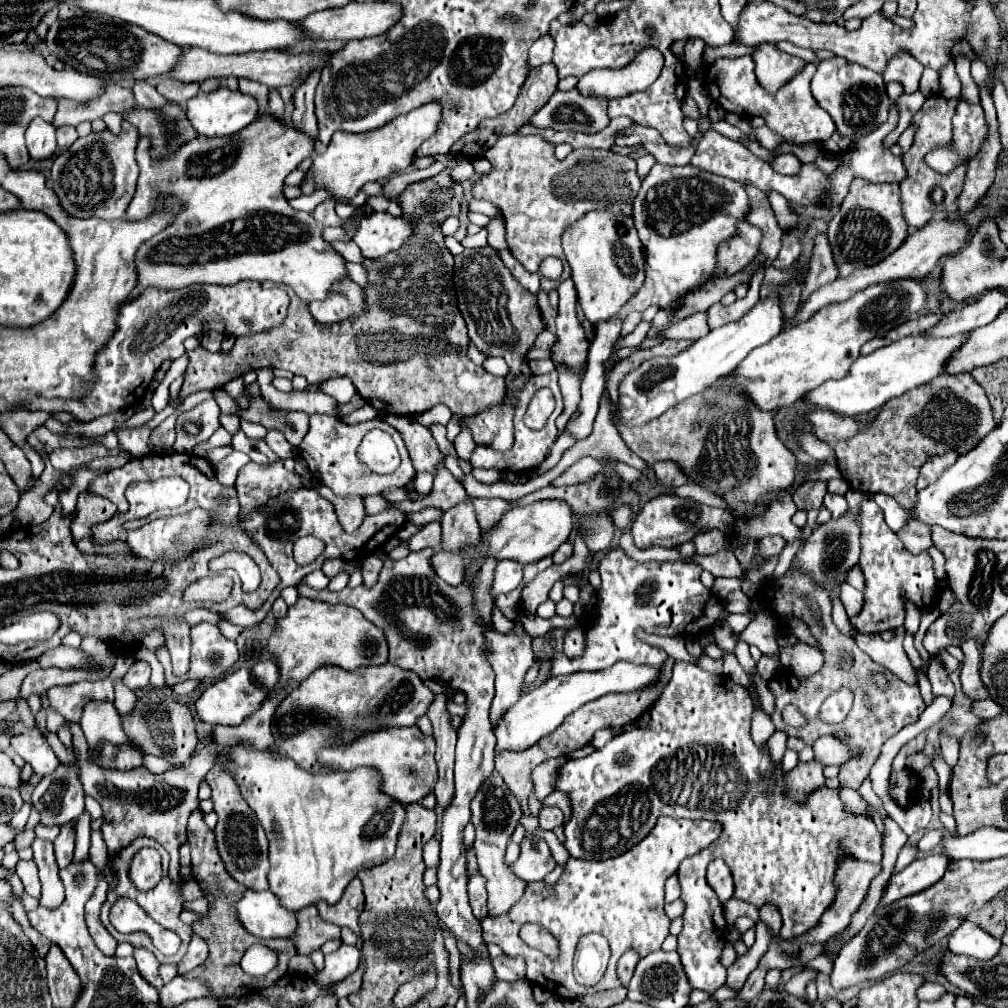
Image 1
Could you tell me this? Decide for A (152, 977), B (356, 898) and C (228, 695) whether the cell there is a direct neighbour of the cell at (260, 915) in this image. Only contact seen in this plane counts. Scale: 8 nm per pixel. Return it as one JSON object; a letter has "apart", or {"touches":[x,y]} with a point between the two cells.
{"A":"apart","B":"apart","C":"apart"}

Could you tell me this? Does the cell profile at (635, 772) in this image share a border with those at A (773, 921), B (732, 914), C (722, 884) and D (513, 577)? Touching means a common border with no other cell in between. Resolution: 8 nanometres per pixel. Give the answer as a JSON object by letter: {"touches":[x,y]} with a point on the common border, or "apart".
{"A":{"touches":[778,910]},"B":{"touches":[746,901]},"C":{"touches":[710,885]},"D":"apart"}

